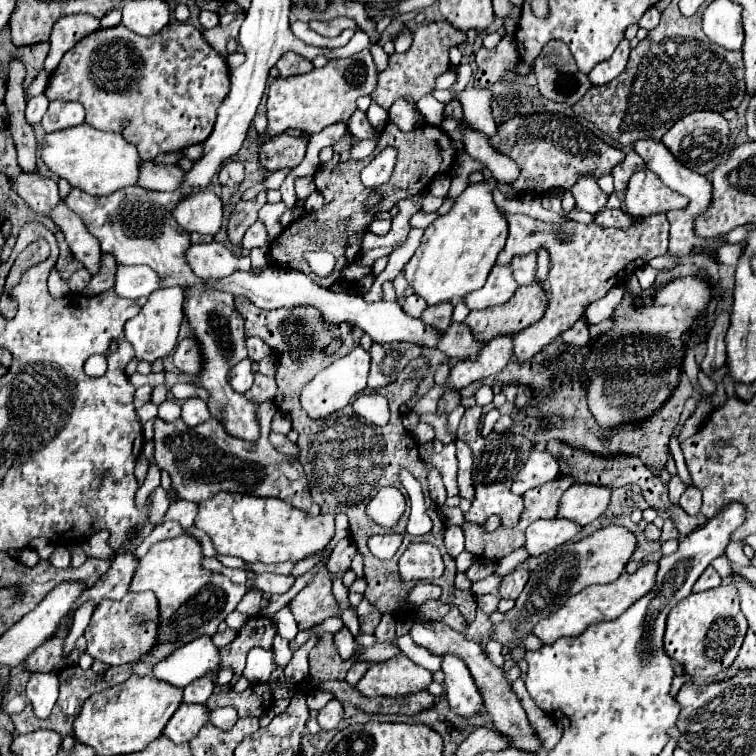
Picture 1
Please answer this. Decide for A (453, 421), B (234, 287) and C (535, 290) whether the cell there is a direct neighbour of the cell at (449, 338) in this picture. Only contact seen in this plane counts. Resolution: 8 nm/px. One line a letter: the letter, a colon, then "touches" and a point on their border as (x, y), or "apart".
A: apart
B: touches (438, 340)
C: touches (473, 332)

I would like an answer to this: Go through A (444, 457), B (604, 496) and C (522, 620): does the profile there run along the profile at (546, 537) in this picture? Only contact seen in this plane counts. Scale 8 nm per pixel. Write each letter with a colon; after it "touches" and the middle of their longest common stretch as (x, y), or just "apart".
A: apart
B: touches (569, 519)
C: touches (558, 546)

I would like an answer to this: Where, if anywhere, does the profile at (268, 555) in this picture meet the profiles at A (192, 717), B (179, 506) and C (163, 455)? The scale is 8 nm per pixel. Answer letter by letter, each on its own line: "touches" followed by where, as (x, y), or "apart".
A: apart
B: touches (196, 514)
C: touches (263, 497)

